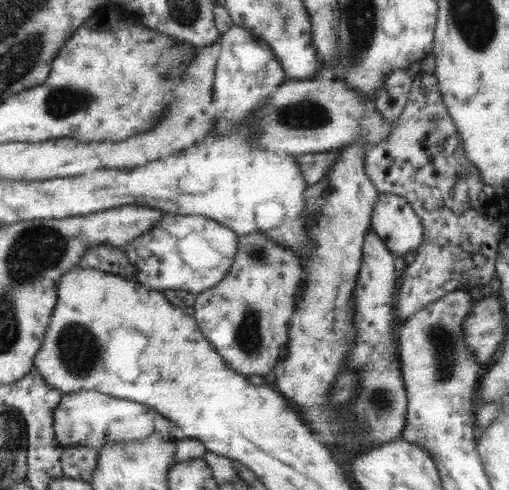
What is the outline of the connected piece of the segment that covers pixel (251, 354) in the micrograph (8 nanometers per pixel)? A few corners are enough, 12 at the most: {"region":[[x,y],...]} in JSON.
{"region":[[239,236],[189,312],[227,364],[264,377],[287,345],[302,258]]}

